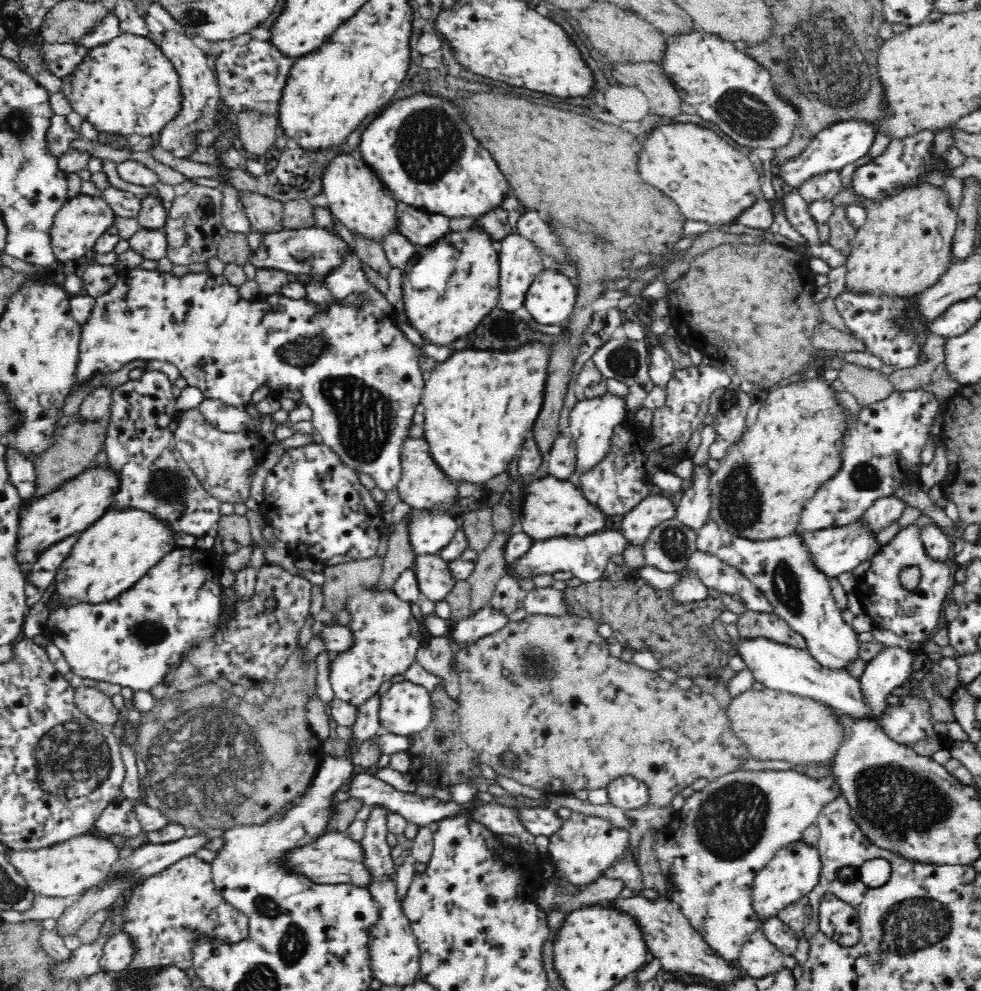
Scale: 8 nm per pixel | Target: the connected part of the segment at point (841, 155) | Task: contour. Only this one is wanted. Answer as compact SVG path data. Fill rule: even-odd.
M842 121L831 124L820 131L800 154L788 158L786 162L775 165L774 171L779 178L792 188L799 188L809 178L828 171L840 171L846 164L858 164L868 158L868 150L874 140L875 134L866 121Z

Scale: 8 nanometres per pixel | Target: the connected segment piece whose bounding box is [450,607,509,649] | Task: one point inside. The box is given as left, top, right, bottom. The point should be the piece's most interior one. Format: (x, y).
(483, 622)

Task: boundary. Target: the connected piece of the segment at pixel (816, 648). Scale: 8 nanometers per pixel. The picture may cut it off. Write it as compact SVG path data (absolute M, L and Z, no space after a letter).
M710 513L696 533L697 549L715 554L746 575L768 599L772 612L804 637L807 651L825 669L848 670L860 652L860 632L842 618L843 610L830 593L829 578L820 573L812 561L808 561L808 551L796 533L779 539L751 541L720 528Z

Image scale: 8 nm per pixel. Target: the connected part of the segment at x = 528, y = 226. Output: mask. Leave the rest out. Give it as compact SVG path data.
M528 211L528 214L524 212L518 218L517 230L519 236L534 242L534 245L540 248L543 253L555 257L557 261L560 260L560 263L566 263L562 248L556 244L554 236L550 234L550 228L542 222L542 218L538 218L536 212Z

